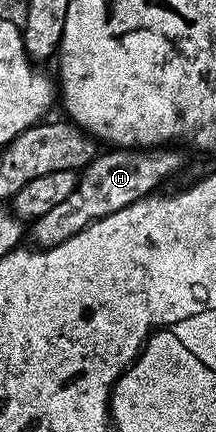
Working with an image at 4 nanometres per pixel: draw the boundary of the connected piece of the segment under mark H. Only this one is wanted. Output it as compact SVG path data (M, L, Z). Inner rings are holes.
M157 147L147 151L139 149L113 148L112 153L101 152L89 165L84 166L78 177L78 184L75 191L68 198L58 203L51 211L46 211L37 221L31 222L30 241L33 246L49 249L82 231L87 225L93 225L98 219L106 215L114 215L114 211L122 211L122 207L130 207L130 203L140 201L144 197L155 194L156 189L167 177L172 177L184 165L184 157L179 153L181 150L176 147Z

